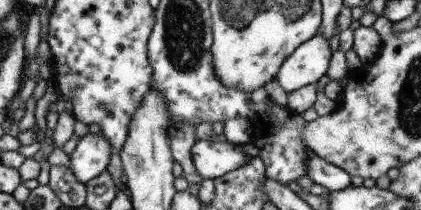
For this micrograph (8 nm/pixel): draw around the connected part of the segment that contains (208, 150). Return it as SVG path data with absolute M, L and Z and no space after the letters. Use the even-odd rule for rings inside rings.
M222 138L198 140L189 151L193 170L203 179L216 179L243 166L245 157L258 156L254 144L232 145Z

